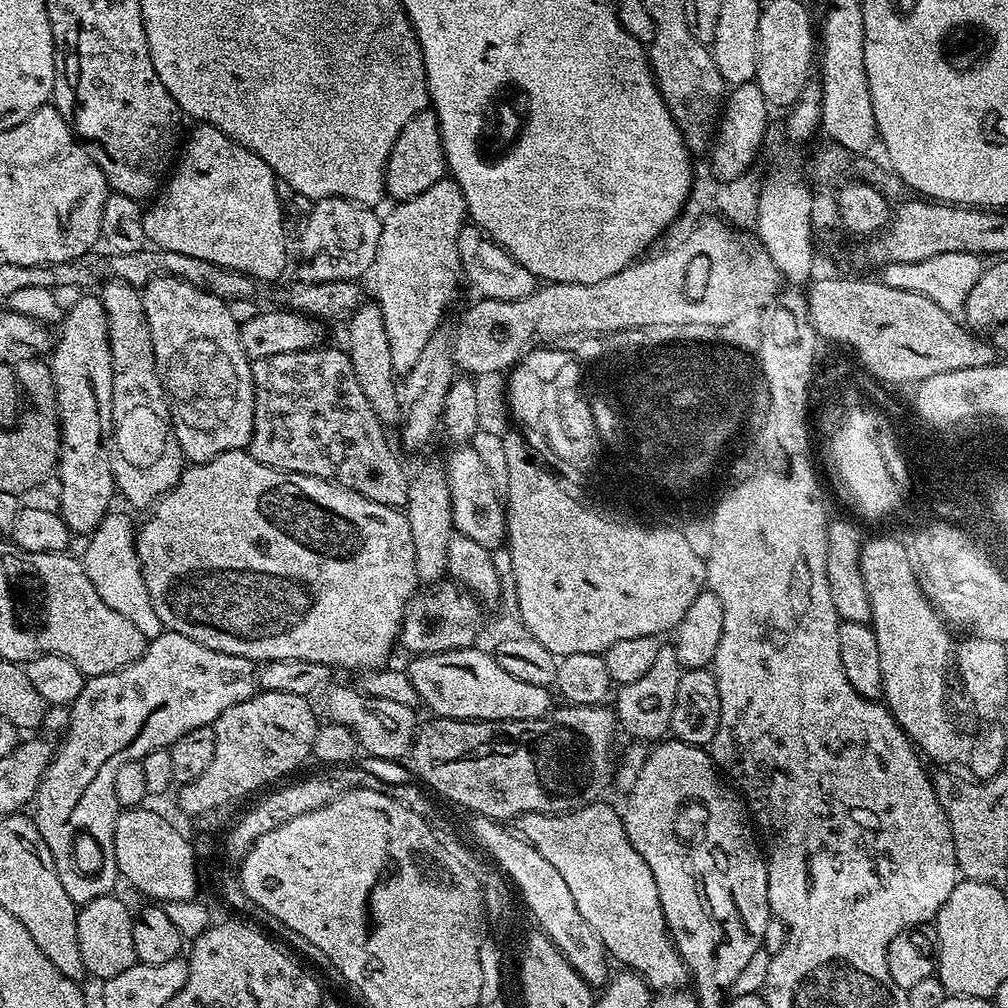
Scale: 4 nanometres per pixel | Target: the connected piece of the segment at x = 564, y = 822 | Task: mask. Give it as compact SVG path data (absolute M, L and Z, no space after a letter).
M604 803L587 804L577 812L566 812L559 816L531 812L519 817L519 835L529 840L538 850L538 854L547 858L558 869L558 874L562 874L566 886L570 886L570 894L574 894L574 902L578 902L582 918L586 918L586 922L594 926L598 938L602 938L604 949L615 963L617 960L625 969L640 973L653 990L679 989L687 985L684 983L689 983L690 973L680 951L676 949L672 933L668 930L654 874L650 874L650 866L646 866L642 854L634 850L624 829L621 813L615 812L610 805Z

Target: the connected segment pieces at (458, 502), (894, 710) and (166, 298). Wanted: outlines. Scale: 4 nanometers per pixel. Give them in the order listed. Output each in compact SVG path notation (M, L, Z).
M461 445L454 450L447 462L444 462L444 469L451 492L455 531L473 539L488 551L495 551L508 539L508 517L501 491L500 494L498 492L498 482L471 445Z
M882 534L869 544L867 541L862 547L862 570L872 607L870 623L878 638L878 659L882 662L883 703L909 740L924 744L924 750L927 749L933 756L949 757L954 746L953 730L948 724L946 706L940 704L940 692L944 692L944 684L940 684L940 668L944 668L948 636L944 636L944 628L936 624L936 616L928 612L924 596L916 592L916 580L912 580L912 572L908 572L908 564L904 564L904 552L900 552L900 544L888 544Z
M161 274L142 289L142 306L150 326L150 338L154 342L156 368L168 400L168 412L172 415L172 429L184 451L185 461L207 464L223 452L239 452L247 449L254 430L254 406L256 386L252 377L253 361L244 349L241 325L231 312L229 301L218 298L177 276Z

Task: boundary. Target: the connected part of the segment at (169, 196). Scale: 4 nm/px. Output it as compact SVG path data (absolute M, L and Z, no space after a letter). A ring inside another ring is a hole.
M197 123L195 127L189 136L187 133L179 149L174 171L167 177L159 195L151 201L152 209L149 207L145 211L148 244L161 252L202 258L260 282L278 279L288 268L288 240L284 237L284 212L280 209L281 189L276 175L258 154L246 150L246 146L234 142L213 124Z

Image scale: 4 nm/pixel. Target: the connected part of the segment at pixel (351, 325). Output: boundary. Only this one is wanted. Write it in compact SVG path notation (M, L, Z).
M379 303L361 304L360 309L346 321L346 328L348 328L346 351L352 360L354 374L358 374L358 386L362 386L362 394L366 394L366 402L370 402L381 424L399 425L402 420L402 392L398 387L397 374L392 368L390 338L386 338L386 322L382 318Z

